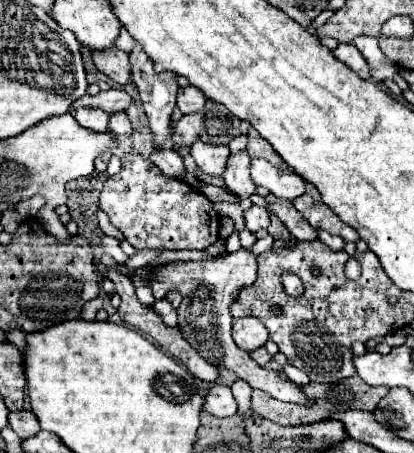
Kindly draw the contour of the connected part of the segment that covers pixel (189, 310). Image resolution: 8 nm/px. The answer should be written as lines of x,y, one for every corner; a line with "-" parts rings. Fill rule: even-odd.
238,249
228,253
226,257
208,259
208,261
172,261
154,267
132,269
132,277
152,277
146,287
152,289
156,297
168,291
182,293
182,303
178,311
178,329
184,339
208,361
220,369
228,369
236,373
240,379
250,383
254,389
262,389
280,401
290,403
310,403
304,393
290,383
288,379
280,379
276,371
268,371
254,363
250,355
236,347
230,331
232,331
232,313
230,305
236,301
240,291
256,281
256,257
250,249

